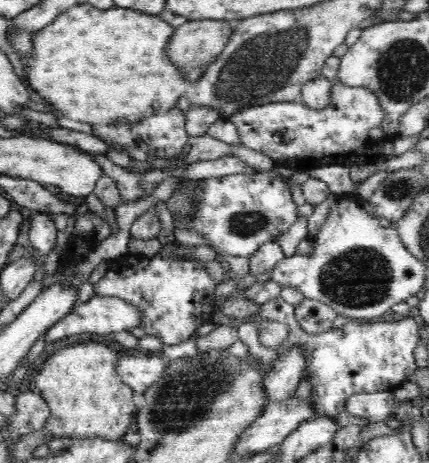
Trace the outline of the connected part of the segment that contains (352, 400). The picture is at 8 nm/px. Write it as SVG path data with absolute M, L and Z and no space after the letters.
M392 391L353 393L344 402L344 411L355 418L366 418L368 422L388 421L394 416L397 406Z

